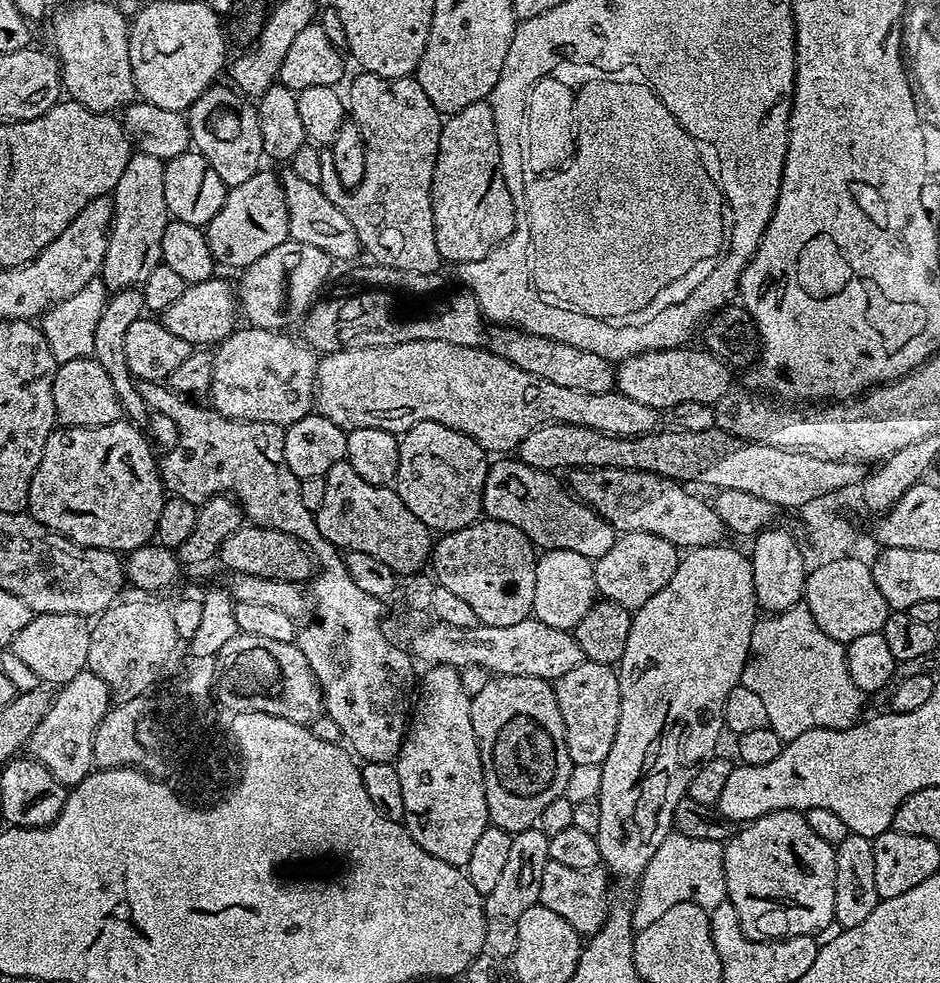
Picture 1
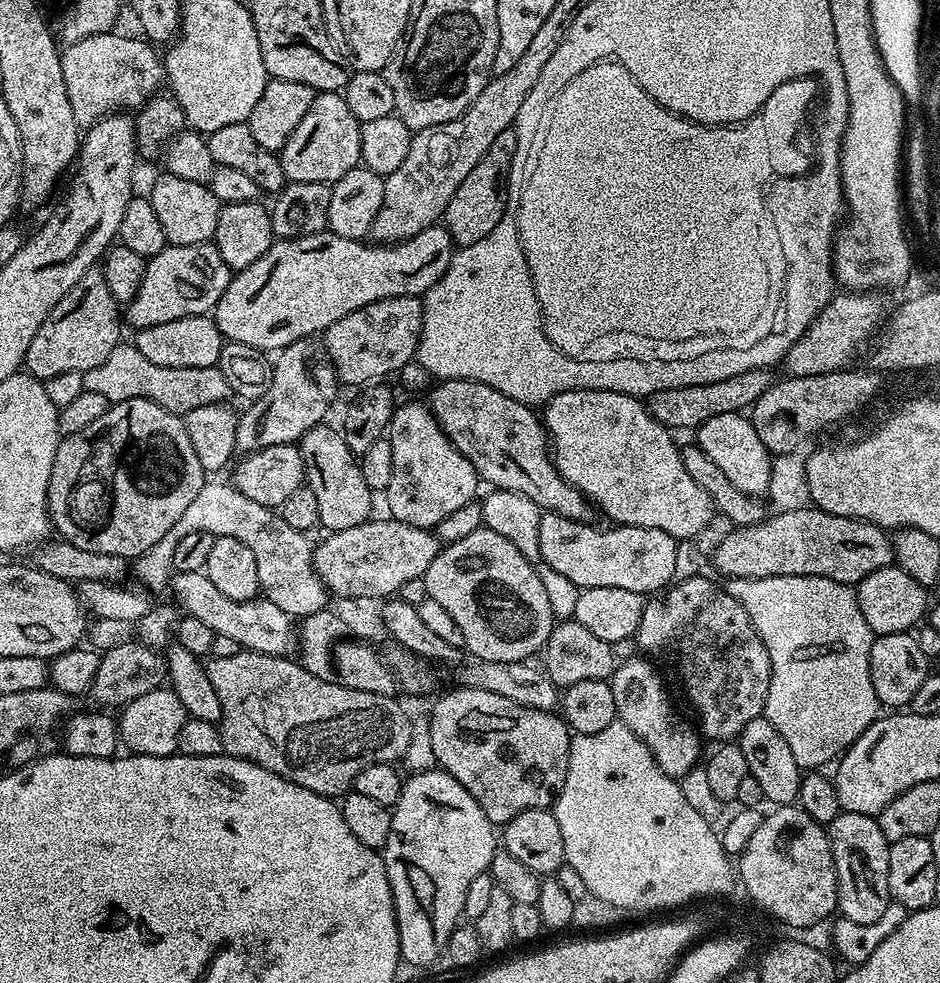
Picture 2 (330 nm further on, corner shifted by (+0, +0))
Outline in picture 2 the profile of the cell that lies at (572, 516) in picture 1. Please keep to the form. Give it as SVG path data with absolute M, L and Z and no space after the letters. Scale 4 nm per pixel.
M544 512L541 518L540 560L551 570L570 578L578 589L594 586L618 586L618 590L634 590L645 594L656 594L673 583L676 571L676 546L678 541L666 530L639 528L638 526L607 526L595 528L595 523L562 518L562 514Z

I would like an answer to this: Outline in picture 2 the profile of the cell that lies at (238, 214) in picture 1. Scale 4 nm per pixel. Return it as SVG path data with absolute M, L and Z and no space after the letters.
M215 243L178 246L169 244L148 260L146 274L135 300L126 305L126 320L139 330L158 326L158 322L174 322L174 318L207 316L222 298L230 279L230 270L222 262Z

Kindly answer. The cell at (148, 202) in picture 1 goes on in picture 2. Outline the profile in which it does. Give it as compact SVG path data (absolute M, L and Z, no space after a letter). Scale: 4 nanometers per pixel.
M99 267L89 268L74 286L70 286L68 293L50 310L46 322L38 326L38 334L34 334L34 342L30 342L30 350L26 350L23 367L31 376L38 380L49 380L58 374L67 372L84 373L86 370L94 370L94 366L102 366L106 362L106 357L110 355L110 350L121 343L120 320L122 324L122 308L117 304L114 294L110 294L110 289L106 287L106 278Z

